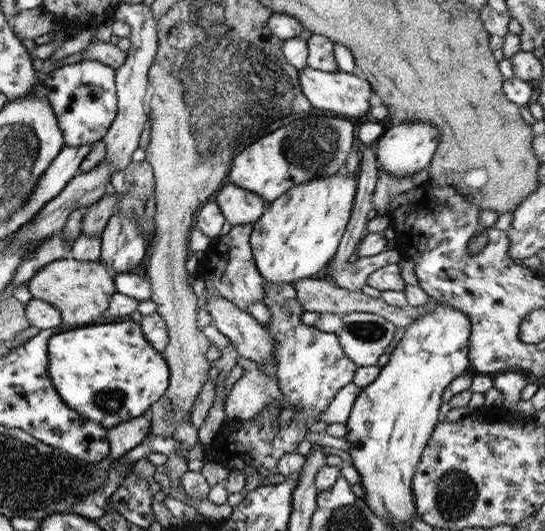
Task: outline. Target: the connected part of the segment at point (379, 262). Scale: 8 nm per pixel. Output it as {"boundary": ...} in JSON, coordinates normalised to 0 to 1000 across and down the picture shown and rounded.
{"boundary":[[[688,271],[666,273],[662,277],[662,303],[657,309],[659,330],[655,330],[655,358],[651,358],[651,369],[648,373],[648,388],[644,395],[644,407],[633,437],[626,444],[617,476],[606,488],[606,505],[600,527],[611,531],[611,537],[637,544],[637,546],[659,546],[670,539],[673,531],[673,520],[686,512],[694,505],[706,501],[708,495],[728,495],[736,488],[736,476],[728,467],[721,471],[701,471],[697,476],[662,484],[655,488],[646,488],[651,467],[659,460],[659,452],[672,443],[672,424],[675,420],[673,403],[683,390],[684,358],[688,358],[688,343],[692,343],[694,318],[690,315],[686,288]]]}

